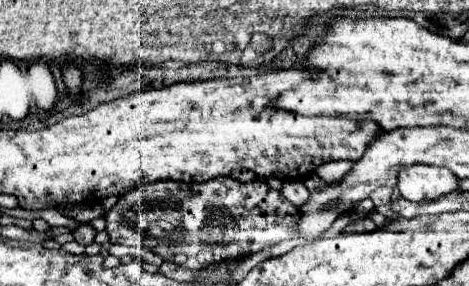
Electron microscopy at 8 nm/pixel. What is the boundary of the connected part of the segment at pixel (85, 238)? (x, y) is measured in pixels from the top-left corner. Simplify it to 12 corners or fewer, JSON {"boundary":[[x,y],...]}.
{"boundary":[[79,224],[73,236],[79,244],[87,246],[95,238],[91,224]]}

